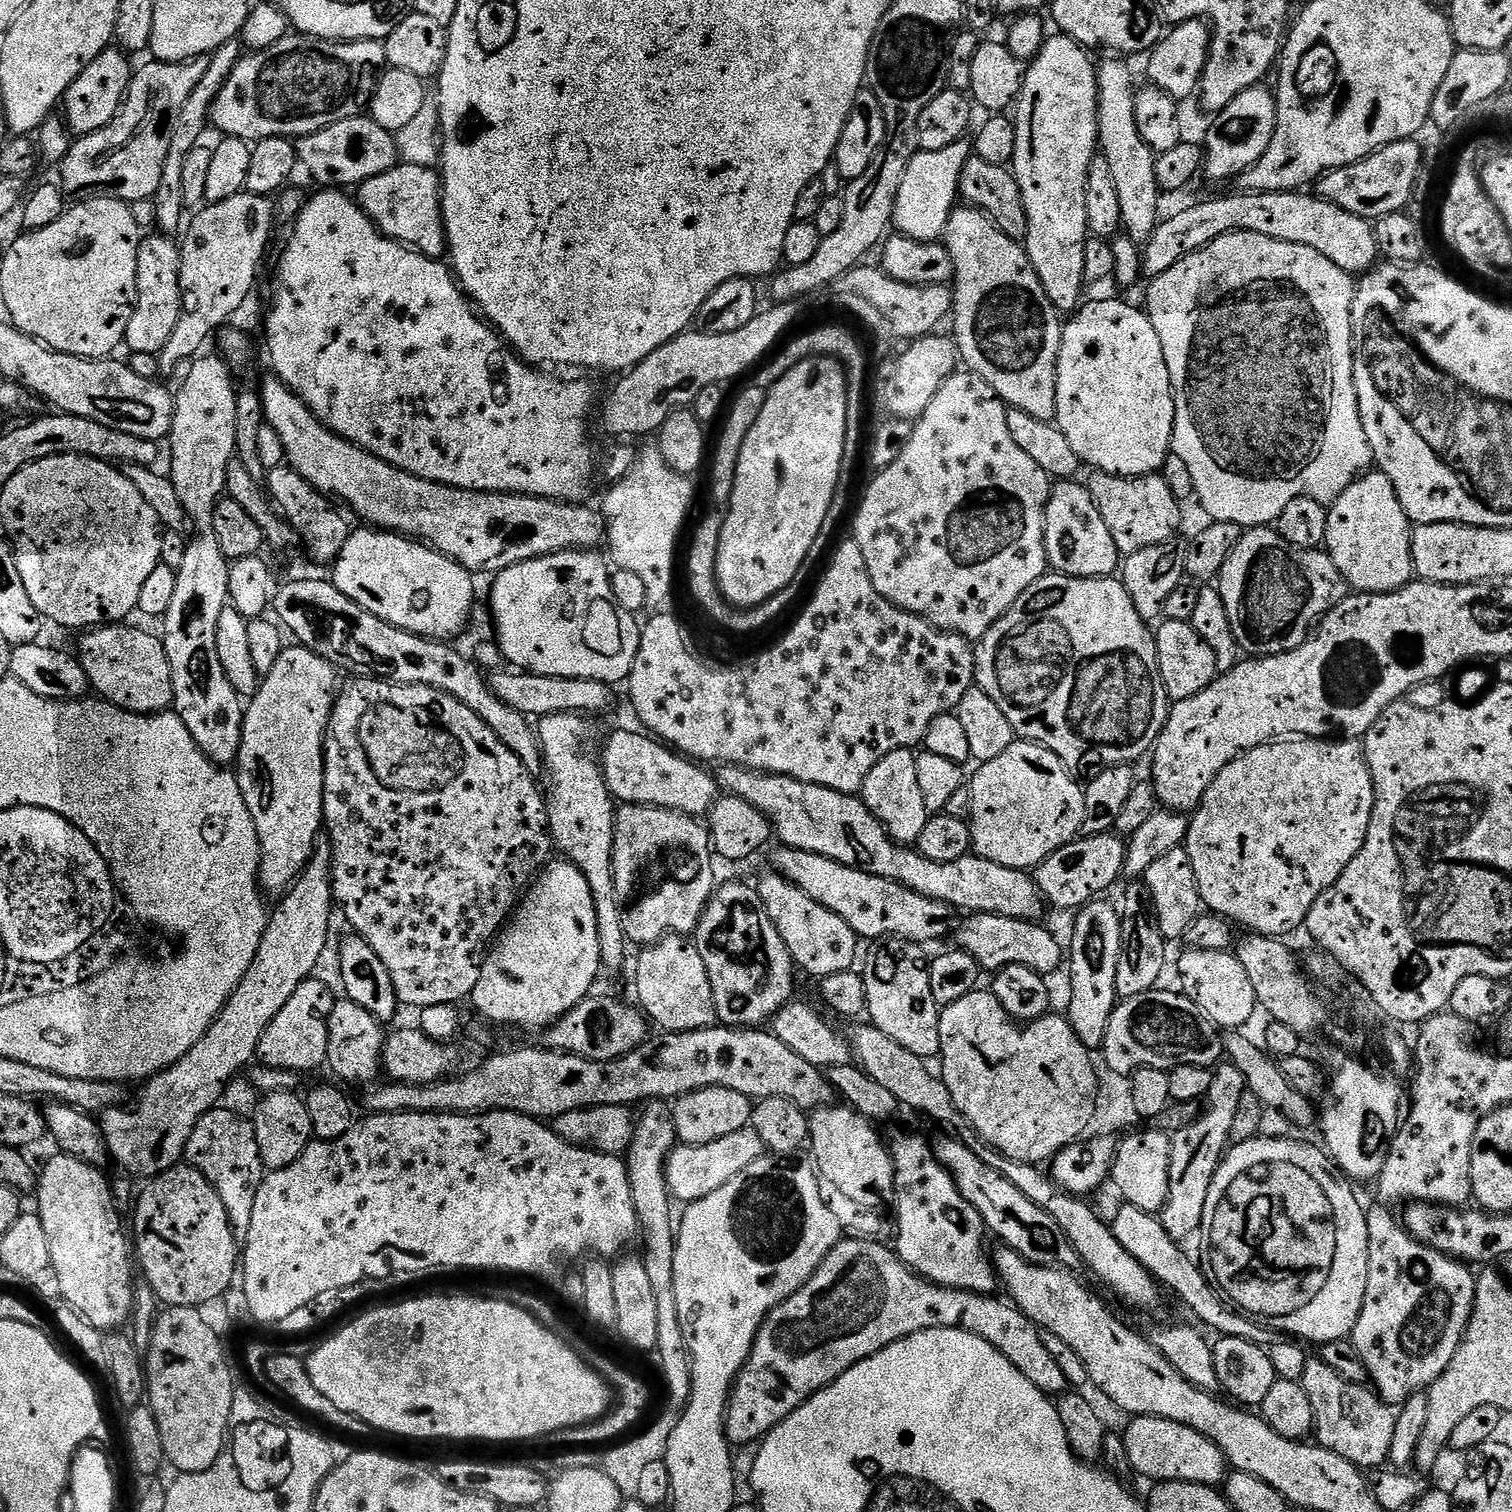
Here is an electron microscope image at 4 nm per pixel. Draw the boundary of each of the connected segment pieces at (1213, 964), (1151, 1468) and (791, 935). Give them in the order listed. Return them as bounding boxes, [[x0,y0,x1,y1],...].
[[1176,948,1258,1030],[1122,1416,1230,1485],[755,875,858,978]]

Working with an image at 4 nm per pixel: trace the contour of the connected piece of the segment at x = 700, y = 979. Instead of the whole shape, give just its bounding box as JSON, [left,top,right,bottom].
[636,936,717,1034]

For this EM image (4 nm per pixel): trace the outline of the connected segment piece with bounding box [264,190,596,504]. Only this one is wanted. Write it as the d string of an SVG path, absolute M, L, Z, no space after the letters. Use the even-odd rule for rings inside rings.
M320 190L317 196L307 197L306 203L301 207L300 213L294 218L296 224L292 228L292 237L284 244L284 253L280 256L280 261L276 264L276 285L272 288L272 309L268 312L268 321L264 324L264 336L268 339L268 356L272 359L272 368L275 375L283 382L290 391L309 408L314 415L318 417L326 427L331 428L336 435L348 440L351 444L357 444L364 448L370 454L382 458L388 464L393 464L404 472L414 474L423 480L433 480L436 484L448 484L452 488L461 488L471 492L512 492L516 496L537 496L547 500L562 500L566 504L579 504L587 501L587 496L592 492L592 471L595 470L596 464L592 461L592 444L588 441L588 415L592 412L592 403L596 400L596 392L584 380L555 380L552 376L547 376L547 371L539 367L526 364L511 347L506 343L503 336L485 322L474 311L473 305L464 294L464 289L460 287L451 267L440 260L431 260L429 256L424 256L417 252L415 248L410 248L400 244L397 240L391 240L384 236L376 228L376 223L360 209L359 203L352 200L340 190Z

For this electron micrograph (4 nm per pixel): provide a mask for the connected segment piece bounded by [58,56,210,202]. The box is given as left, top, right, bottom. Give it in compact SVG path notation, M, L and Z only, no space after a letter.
M199 56L196 60L185 60L183 64L167 64L153 59L152 64L144 64L132 73L132 81L128 87L128 95L124 97L124 106L120 115L116 116L102 130L94 130L94 134L86 134L73 139L72 149L66 154L58 169L58 183L65 193L72 198L107 198L109 200L151 200L155 196L163 167L170 149L171 134L174 124L186 105L186 100L193 94L195 86L205 77L210 67L208 56Z

